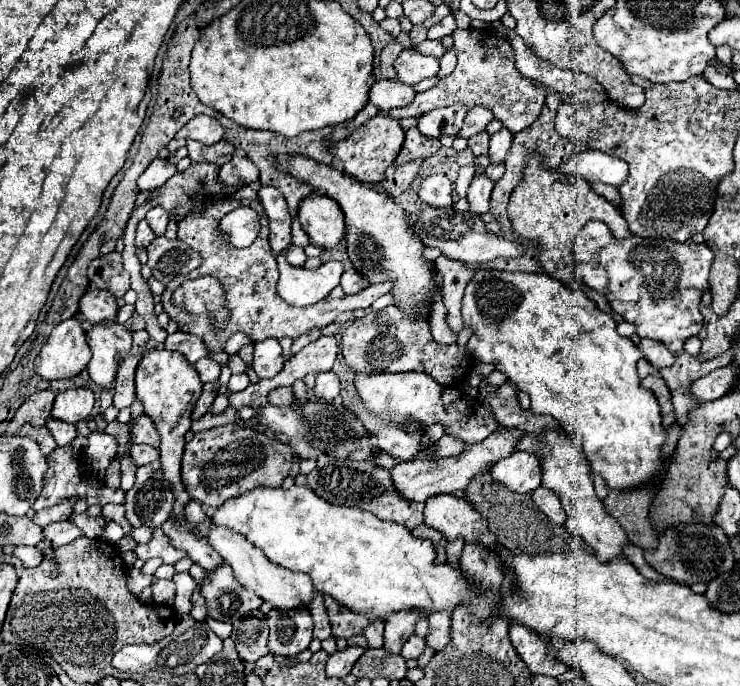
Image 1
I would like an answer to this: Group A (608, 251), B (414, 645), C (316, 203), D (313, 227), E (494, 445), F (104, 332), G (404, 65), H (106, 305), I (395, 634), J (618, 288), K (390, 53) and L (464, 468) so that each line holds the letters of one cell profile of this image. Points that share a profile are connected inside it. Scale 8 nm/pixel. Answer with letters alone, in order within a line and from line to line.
A J
B
C D
E L
F
G
H
I
K

